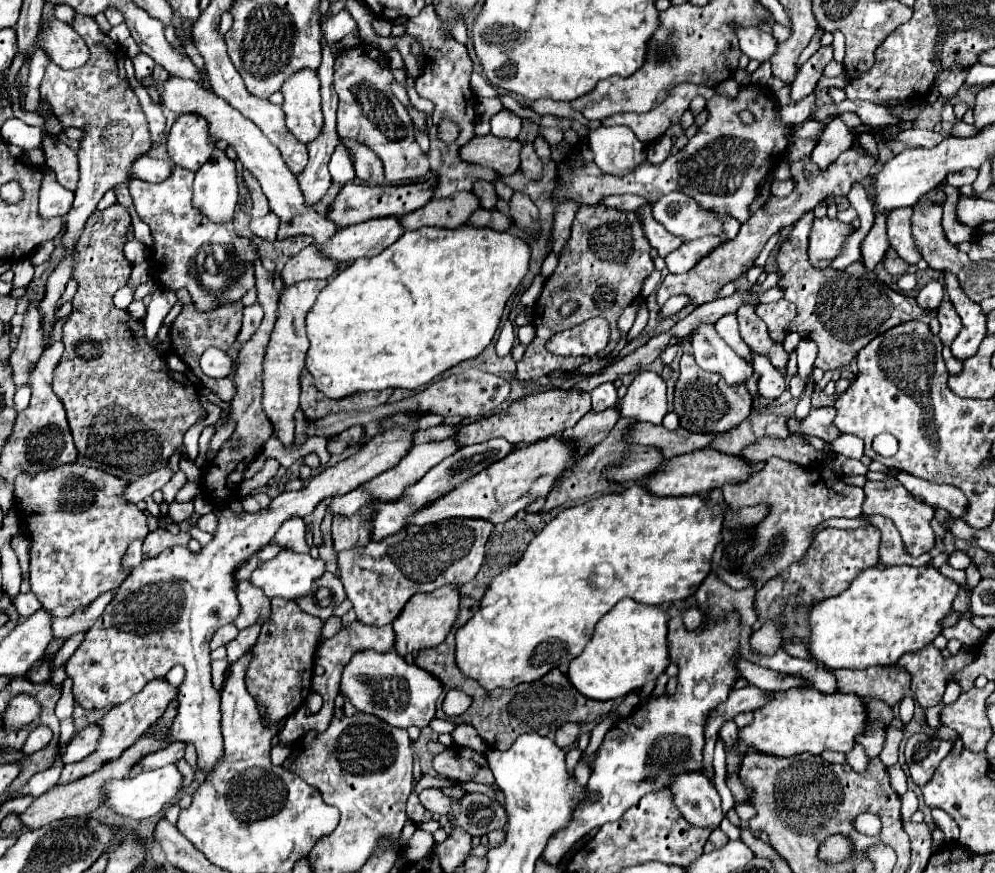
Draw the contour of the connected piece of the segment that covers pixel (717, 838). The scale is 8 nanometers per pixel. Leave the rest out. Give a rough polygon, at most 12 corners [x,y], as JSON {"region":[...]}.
{"region":[[712,830],[704,852],[722,848],[728,836],[722,830]]}

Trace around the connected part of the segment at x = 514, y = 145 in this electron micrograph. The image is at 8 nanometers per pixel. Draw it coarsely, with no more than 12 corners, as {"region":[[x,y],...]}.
{"region":[[476,136],[460,158],[506,176],[520,168],[518,140]]}

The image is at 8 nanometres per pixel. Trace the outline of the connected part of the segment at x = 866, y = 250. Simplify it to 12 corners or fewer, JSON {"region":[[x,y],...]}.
{"region":[[876,214],[872,230],[862,242],[866,270],[880,264],[890,242],[886,216]]}

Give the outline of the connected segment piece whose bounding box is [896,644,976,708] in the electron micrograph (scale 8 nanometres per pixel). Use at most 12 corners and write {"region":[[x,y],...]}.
{"region":[[930,644],[896,666],[912,676],[922,708],[942,702],[948,678],[974,662],[962,646],[944,658]]}

